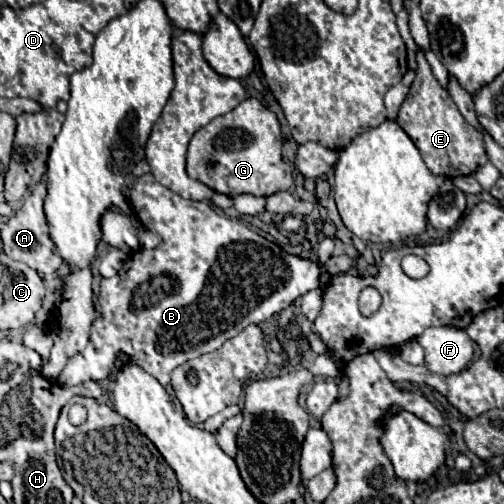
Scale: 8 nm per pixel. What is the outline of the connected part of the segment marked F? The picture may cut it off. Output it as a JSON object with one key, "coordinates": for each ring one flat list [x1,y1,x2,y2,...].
{"coordinates":[[430,326,416,340,426,352,426,368,444,376,462,372,474,354,470,336,460,328]]}

